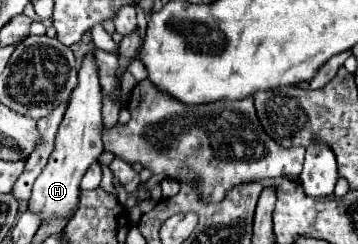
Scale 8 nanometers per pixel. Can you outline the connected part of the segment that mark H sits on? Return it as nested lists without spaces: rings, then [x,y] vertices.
[[[90,51],[82,59],[82,67],[78,73],[78,85],[70,93],[70,101],[64,113],[64,119],[58,127],[56,133],[56,143],[54,151],[36,179],[32,187],[32,197],[30,197],[30,209],[42,215],[42,219],[54,217],[54,215],[68,215],[78,209],[78,197],[80,197],[80,181],[88,167],[98,161],[100,153],[104,151],[102,145],[102,85],[98,79],[98,65],[96,57]]]

